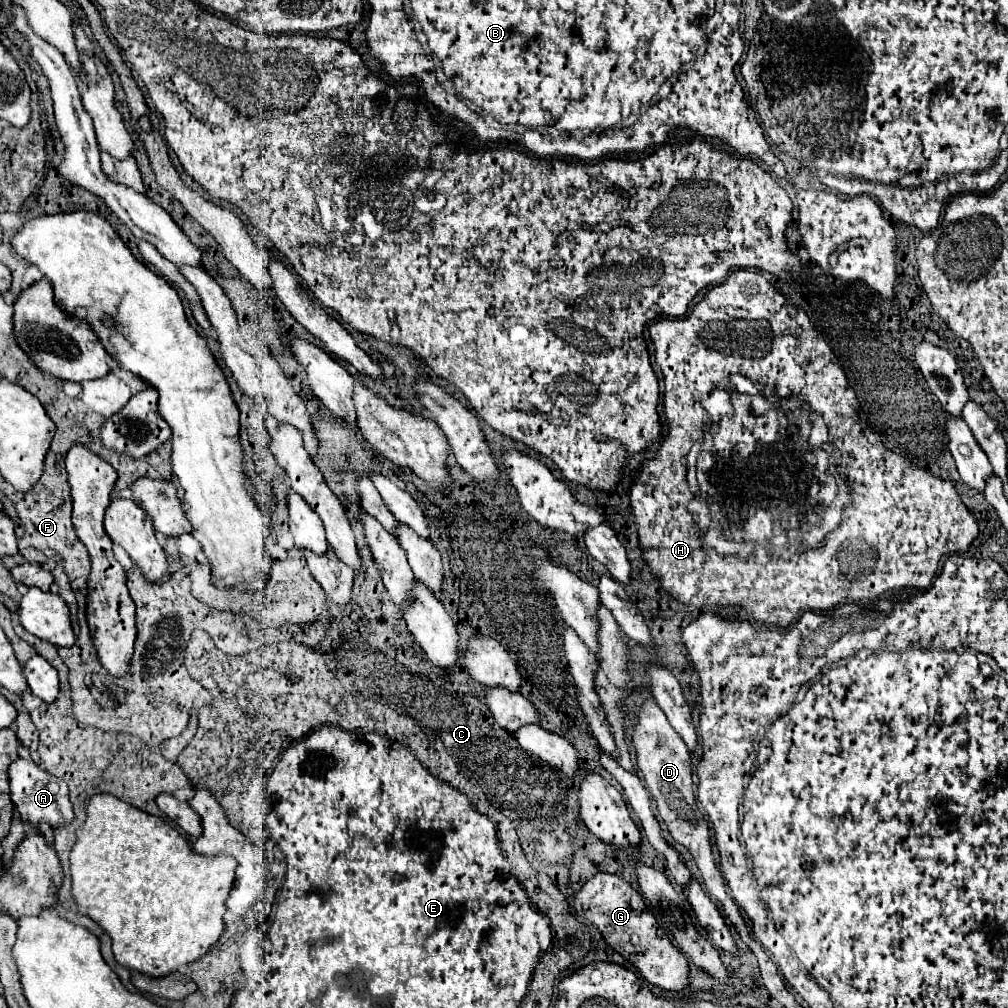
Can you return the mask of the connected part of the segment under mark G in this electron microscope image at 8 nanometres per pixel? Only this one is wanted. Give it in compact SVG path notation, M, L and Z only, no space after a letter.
M597 873L575 893L575 915L597 927L611 949L621 953L653 985L667 991L683 991L689 985L687 957L671 943L657 917L647 911L641 895L621 877Z

